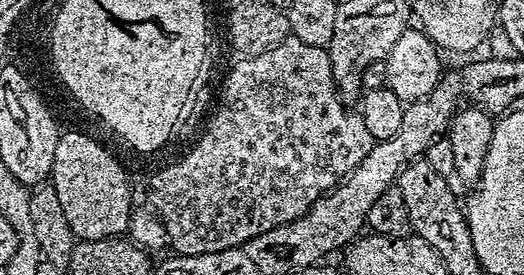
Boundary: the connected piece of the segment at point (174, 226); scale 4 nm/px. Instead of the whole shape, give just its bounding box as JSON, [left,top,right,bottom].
[151,35,374,257]

